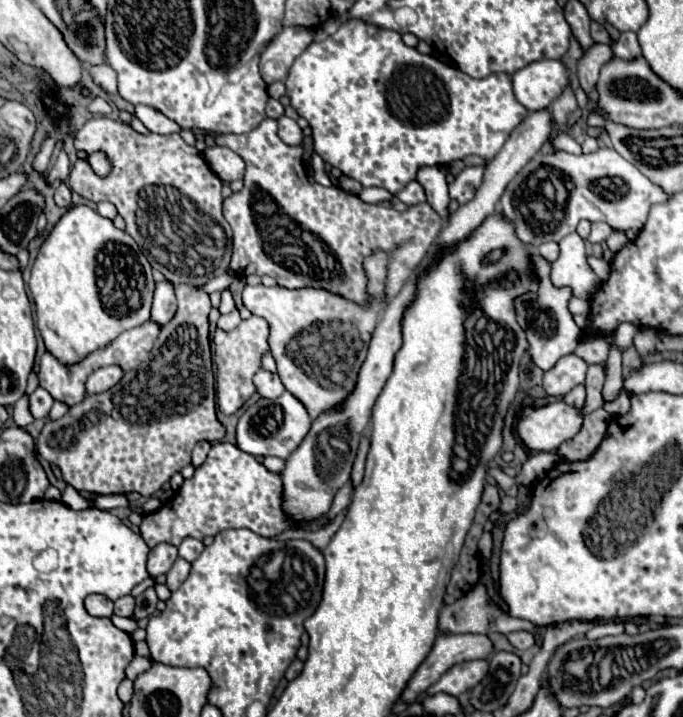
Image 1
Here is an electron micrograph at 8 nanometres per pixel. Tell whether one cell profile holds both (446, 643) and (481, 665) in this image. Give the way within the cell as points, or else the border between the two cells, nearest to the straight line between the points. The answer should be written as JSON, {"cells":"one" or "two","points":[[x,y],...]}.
{"cells":"two","points":[[424,696],[427,688],[435,684],[455,664],[486,659]]}

